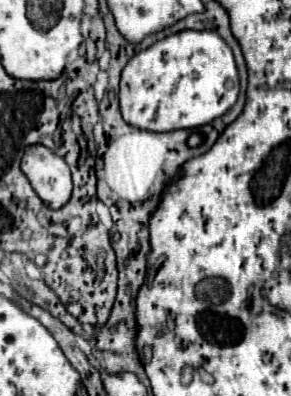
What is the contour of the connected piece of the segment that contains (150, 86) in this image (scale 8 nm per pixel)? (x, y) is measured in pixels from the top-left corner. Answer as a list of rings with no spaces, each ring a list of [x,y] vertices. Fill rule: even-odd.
[[[180,31],[136,53],[122,69],[119,108],[128,125],[144,131],[196,129],[230,111],[238,99],[232,49],[214,31]]]

